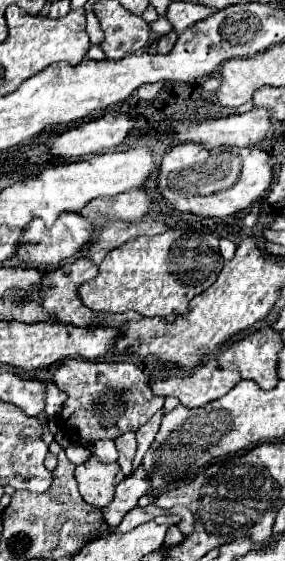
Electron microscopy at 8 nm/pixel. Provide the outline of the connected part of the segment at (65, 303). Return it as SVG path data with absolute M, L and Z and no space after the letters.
M81 256L81 258L77 258L75 262L61 264L55 272L43 276L41 286L39 286L39 292L41 292L41 306L49 312L51 322L57 322L57 324L71 324L71 326L85 326L85 324L87 324L89 320L93 320L95 316L103 316L103 318L111 320L111 326L115 326L115 324L119 324L119 322L142 319L142 316L135 314L135 312L125 312L125 314L93 314L89 308L85 308L83 302L77 298L77 288L79 288L81 284L91 280L95 274L97 274L97 266L93 266L93 264L87 260L87 256Z

